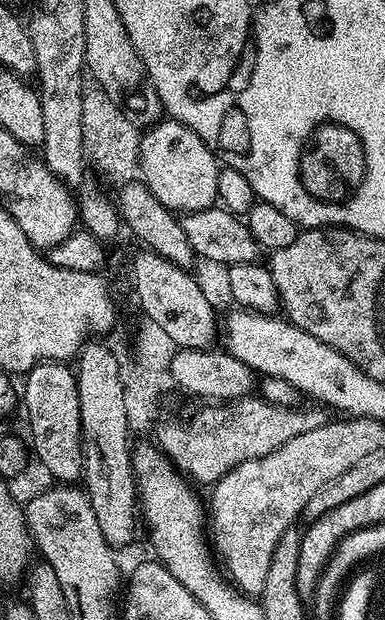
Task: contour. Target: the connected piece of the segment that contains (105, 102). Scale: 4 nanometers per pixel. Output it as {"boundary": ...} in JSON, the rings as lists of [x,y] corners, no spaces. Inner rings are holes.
{"boundary":[[[93,86],[88,89],[83,98],[83,126],[84,151],[88,159],[97,163],[98,168],[117,186],[132,184],[140,177],[141,163],[139,162],[139,146],[142,133],[138,125],[134,124],[113,99],[104,90]]]}

